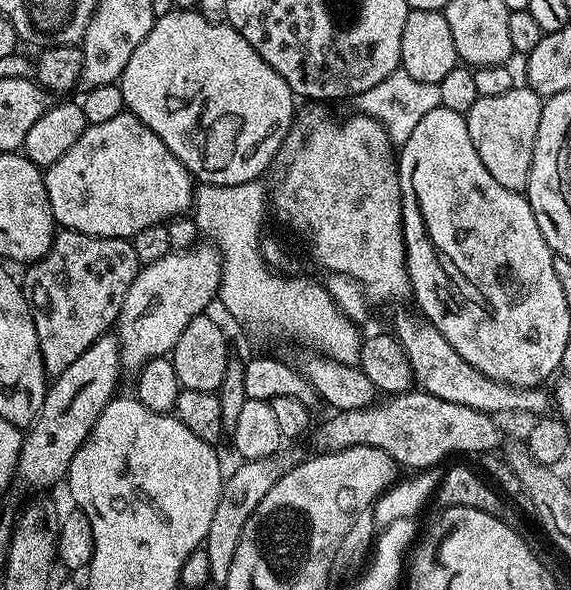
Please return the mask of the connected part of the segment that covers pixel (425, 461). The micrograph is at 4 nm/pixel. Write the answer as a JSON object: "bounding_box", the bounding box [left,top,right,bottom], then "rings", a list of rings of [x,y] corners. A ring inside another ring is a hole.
{"bounding_box":[312,391,501,471],"rings":[[[424,391],[398,393],[385,399],[385,402],[368,405],[365,409],[355,411],[337,411],[333,418],[325,422],[317,434],[312,434],[316,447],[322,453],[334,453],[351,447],[375,447],[397,462],[398,466],[405,465],[409,471],[427,470],[440,466],[444,457],[452,453],[489,453],[501,441],[501,429],[494,418],[488,413],[480,413],[471,407],[463,407],[463,403],[447,403],[447,399],[439,399]]]}

